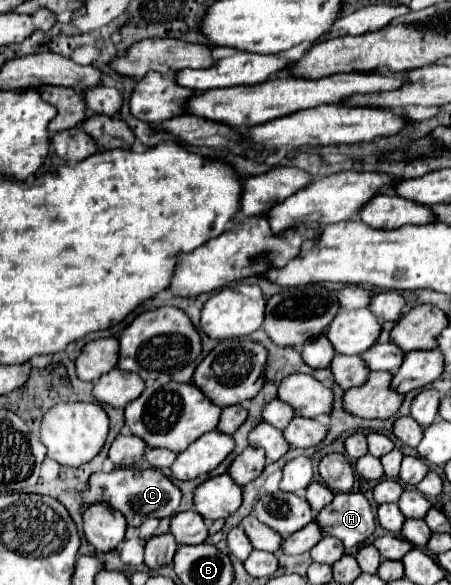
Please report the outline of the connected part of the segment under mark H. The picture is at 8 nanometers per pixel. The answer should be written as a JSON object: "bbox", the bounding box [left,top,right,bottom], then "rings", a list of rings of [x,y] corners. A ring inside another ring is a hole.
{"bbox":[313,493,375,549],"rings":[[[335,493],[331,505],[317,511],[313,521],[323,525],[325,537],[339,537],[345,549],[363,543],[375,529],[375,515],[363,493]]]}

